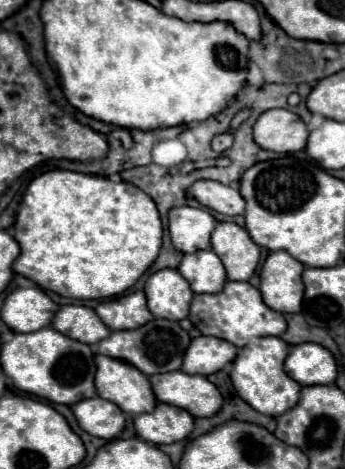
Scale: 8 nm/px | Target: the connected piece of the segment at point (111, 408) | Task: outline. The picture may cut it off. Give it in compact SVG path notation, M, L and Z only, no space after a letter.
M102 397L78 401L76 405L72 405L72 411L78 419L78 425L86 433L106 441L116 439L122 433L126 423L122 409L116 403L106 401Z

